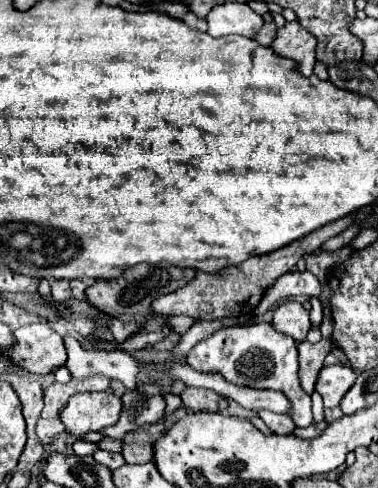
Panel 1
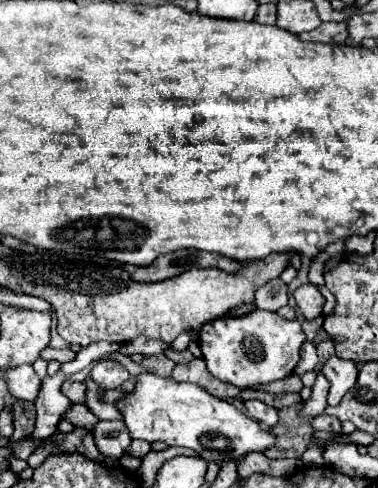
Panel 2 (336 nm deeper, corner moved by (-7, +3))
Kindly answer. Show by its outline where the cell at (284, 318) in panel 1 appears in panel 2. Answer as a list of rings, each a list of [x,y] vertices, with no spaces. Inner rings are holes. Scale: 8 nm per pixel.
[[[306,284],[306,286],[300,286],[294,290],[294,300],[296,300],[296,306],[300,308],[300,312],[308,318],[308,320],[314,320],[322,314],[322,308],[324,308],[324,296],[320,294],[320,290],[314,286],[314,284]]]

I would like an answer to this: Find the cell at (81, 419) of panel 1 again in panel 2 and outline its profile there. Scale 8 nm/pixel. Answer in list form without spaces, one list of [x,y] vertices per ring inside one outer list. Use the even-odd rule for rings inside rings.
[[[100,360],[100,362],[92,368],[90,376],[92,376],[92,378],[98,382],[98,386],[102,386],[104,390],[108,390],[108,388],[120,388],[120,386],[128,380],[126,368],[124,368],[120,362],[116,362],[116,360]]]

